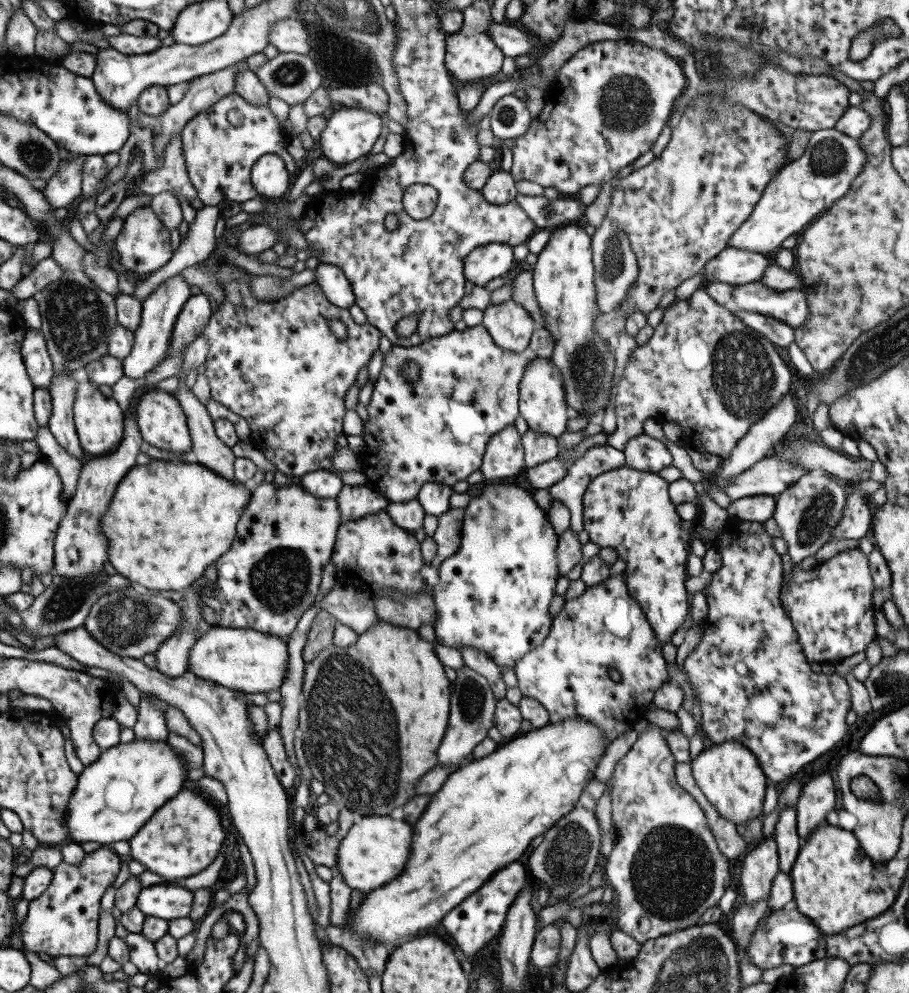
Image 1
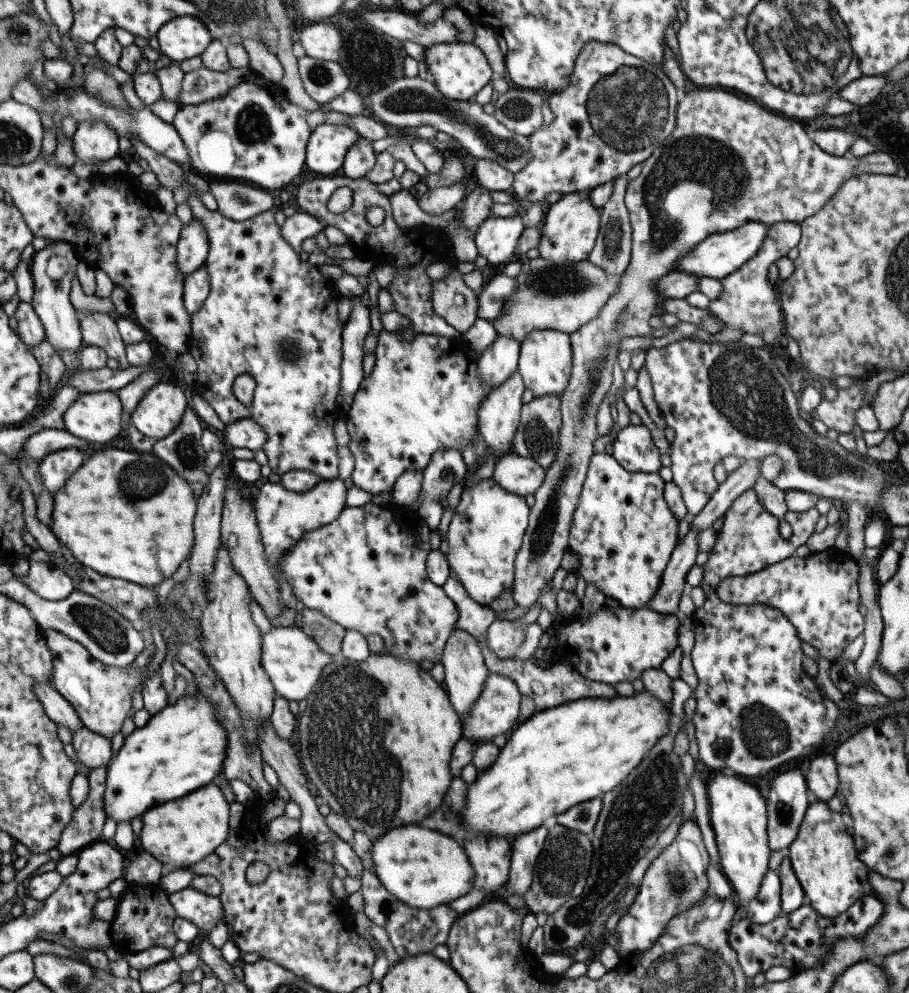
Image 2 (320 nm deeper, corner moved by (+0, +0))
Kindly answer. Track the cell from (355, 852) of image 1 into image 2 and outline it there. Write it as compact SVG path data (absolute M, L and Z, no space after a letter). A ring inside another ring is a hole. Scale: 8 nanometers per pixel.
M399 826L371 839L371 860L384 890L409 907L433 909L471 891L474 870L463 848L447 836L421 826Z

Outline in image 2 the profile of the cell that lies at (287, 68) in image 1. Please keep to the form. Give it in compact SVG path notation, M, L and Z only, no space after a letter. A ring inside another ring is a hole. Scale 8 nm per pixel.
M303 56L297 59L302 86L317 103L327 103L348 89L350 80L337 63Z

